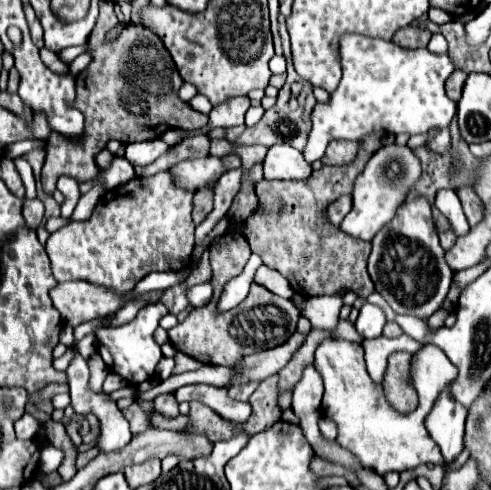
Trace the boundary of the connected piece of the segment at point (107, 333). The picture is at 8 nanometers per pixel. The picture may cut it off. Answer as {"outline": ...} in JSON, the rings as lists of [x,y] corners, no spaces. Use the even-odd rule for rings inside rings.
{"outline":[[[148,304],[148,306],[144,306],[144,308],[138,312],[138,316],[136,316],[132,322],[128,322],[128,324],[124,324],[124,326],[116,326],[116,328],[112,328],[112,330],[106,330],[106,328],[98,330],[98,332],[96,332],[96,340],[98,340],[96,346],[98,346],[98,352],[102,354],[106,366],[108,366],[112,372],[120,374],[126,382],[130,382],[130,384],[134,384],[134,386],[142,384],[144,380],[150,380],[150,378],[154,376],[156,364],[158,364],[160,358],[162,358],[160,346],[158,346],[156,340],[154,340],[154,332],[156,332],[160,320],[162,320],[166,314],[168,314],[168,310],[166,310],[164,304]]]}

